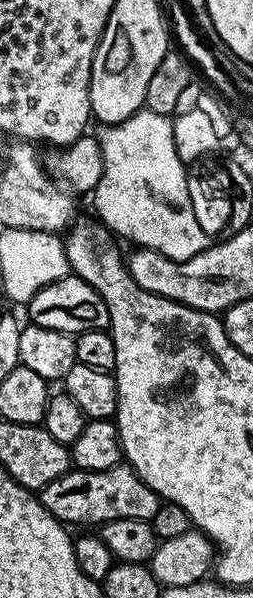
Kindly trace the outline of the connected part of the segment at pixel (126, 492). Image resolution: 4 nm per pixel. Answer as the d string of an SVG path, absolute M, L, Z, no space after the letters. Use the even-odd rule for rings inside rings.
M122 462L113 468L98 472L83 472L70 470L55 478L55 482L47 482L47 486L40 489L39 499L56 520L66 526L72 524L94 524L100 526L111 522L115 518L139 518L152 521L155 510L159 510L162 499L157 495L135 470Z

